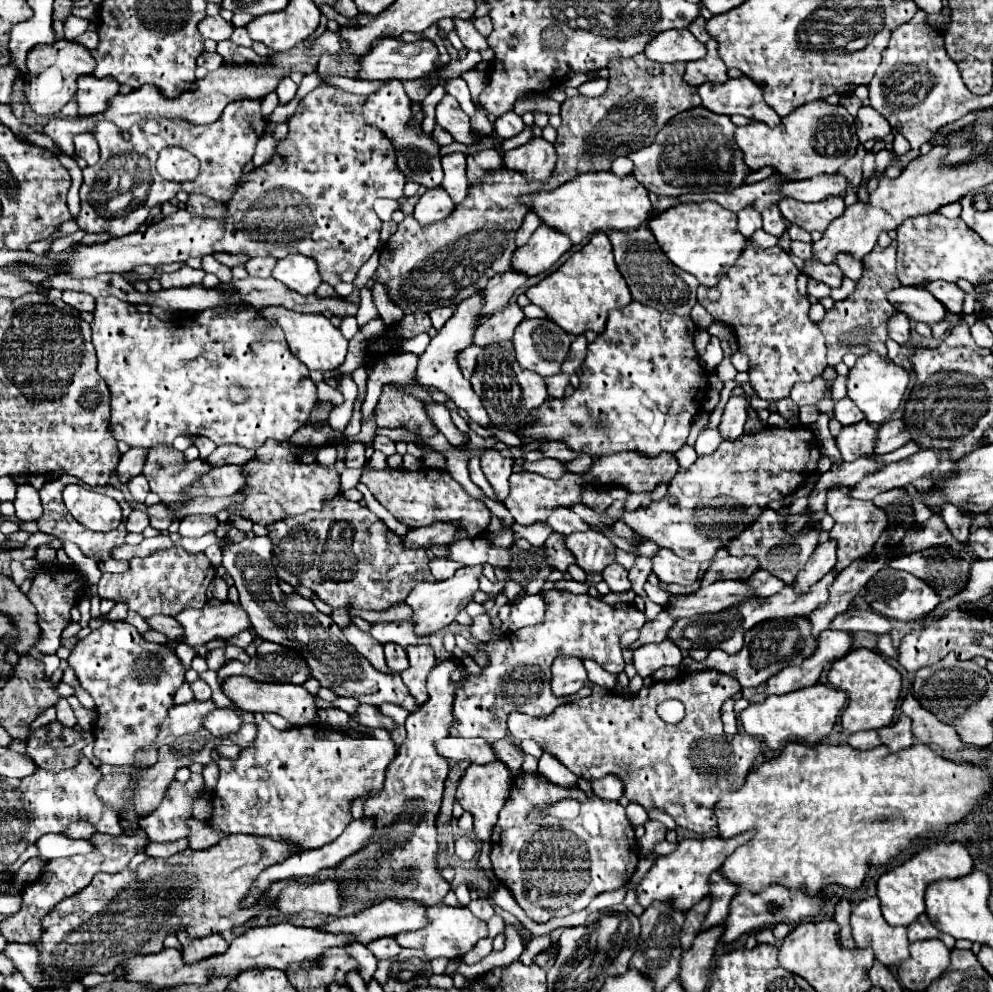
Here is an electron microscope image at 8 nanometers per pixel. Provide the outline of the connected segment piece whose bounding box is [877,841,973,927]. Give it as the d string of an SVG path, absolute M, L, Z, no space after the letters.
M939 843L933 847L923 847L913 859L903 863L901 867L885 873L877 881L877 897L881 899L881 911L889 925L907 927L925 911L925 889L929 883L939 879L955 879L965 877L973 869L973 859L961 843Z

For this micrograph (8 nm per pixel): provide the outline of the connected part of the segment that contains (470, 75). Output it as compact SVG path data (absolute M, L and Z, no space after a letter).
M473 70L467 71L464 75L461 76L468 84L471 99L475 103L478 101L480 93L486 86L486 81L488 79L487 73L477 73Z

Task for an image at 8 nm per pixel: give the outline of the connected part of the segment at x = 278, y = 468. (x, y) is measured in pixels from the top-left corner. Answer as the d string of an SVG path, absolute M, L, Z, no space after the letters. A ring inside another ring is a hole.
M271 439L263 447L255 449L253 459L243 465L243 475L245 487L241 491L245 493L245 501L233 503L231 507L227 507L227 511L261 525L295 517L309 509L319 511L319 507L323 507L327 499L333 499L341 493L340 475L336 470L315 463L303 465L287 449L287 443L277 443Z

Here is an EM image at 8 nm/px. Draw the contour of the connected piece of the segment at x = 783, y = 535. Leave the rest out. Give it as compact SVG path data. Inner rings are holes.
M765 508L763 513L759 515L759 518L749 527L739 533L727 547L727 551L731 555L749 555L749 557L755 557L759 561L759 567L763 569L769 569L773 575L777 575L779 579L783 579L787 585L793 583L797 571L807 563L809 559L809 553L805 553L805 549L801 545L817 545L817 539L819 539L819 531L811 525L807 531L801 531L801 533L787 533L785 527L783 527L783 515L779 515L777 511L773 509Z

